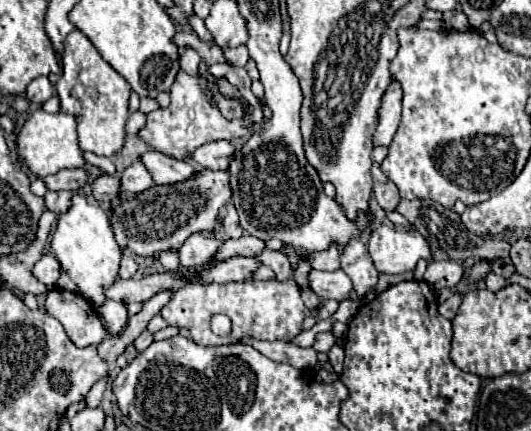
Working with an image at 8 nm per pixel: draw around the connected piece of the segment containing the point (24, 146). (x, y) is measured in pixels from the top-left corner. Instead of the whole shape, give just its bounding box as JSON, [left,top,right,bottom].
[16,110,84,178]

